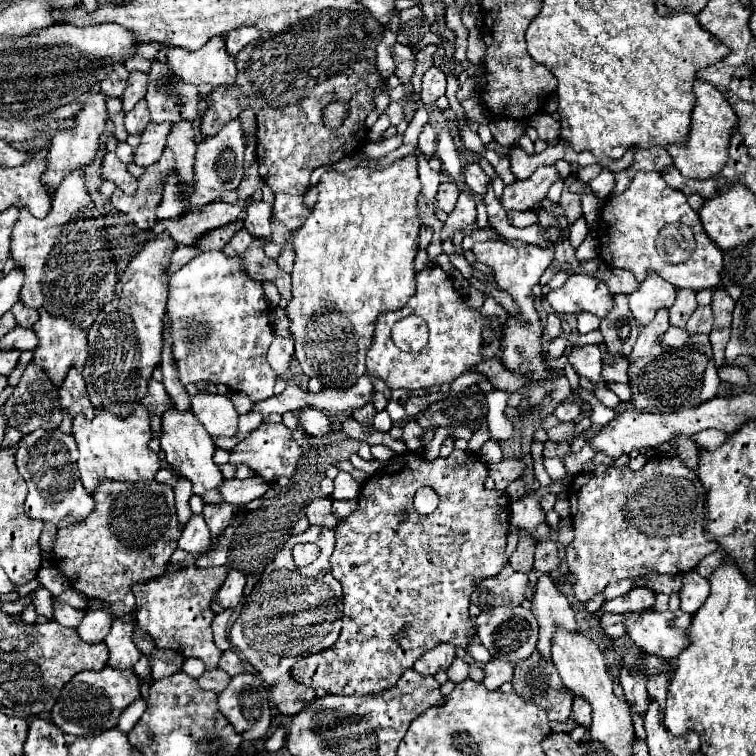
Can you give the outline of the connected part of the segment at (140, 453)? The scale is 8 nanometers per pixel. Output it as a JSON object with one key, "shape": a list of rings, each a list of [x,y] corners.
{"shape":[[[138,404],[134,416],[120,418],[110,416],[106,410],[96,412],[92,420],[76,416],[72,420],[74,424],[74,440],[80,450],[78,458],[78,470],[80,480],[86,488],[86,492],[92,496],[96,486],[102,480],[116,480],[116,482],[152,482],[156,472],[160,470],[160,458],[156,452],[148,448],[148,442],[152,440],[150,430],[150,412]]]}

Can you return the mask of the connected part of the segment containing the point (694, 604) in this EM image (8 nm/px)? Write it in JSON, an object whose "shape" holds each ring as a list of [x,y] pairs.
{"shape":[[[696,570],[686,572],[686,576],[682,576],[682,592],[680,592],[682,606],[680,608],[684,612],[696,614],[708,596],[710,596],[710,582],[702,578],[700,574],[696,574]]]}

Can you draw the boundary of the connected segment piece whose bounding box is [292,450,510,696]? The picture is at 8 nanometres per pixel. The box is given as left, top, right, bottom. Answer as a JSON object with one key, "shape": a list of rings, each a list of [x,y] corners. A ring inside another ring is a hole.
{"shape":[[[452,450],[452,454],[448,458],[438,458],[434,462],[426,462],[420,456],[420,452],[398,454],[380,472],[376,472],[374,476],[368,478],[368,482],[362,486],[362,492],[360,492],[360,498],[358,498],[358,510],[352,512],[348,518],[340,520],[340,524],[336,526],[336,548],[334,548],[334,554],[332,554],[332,574],[342,582],[342,588],[344,588],[344,620],[342,620],[340,638],[338,638],[338,642],[332,648],[322,650],[322,652],[312,654],[312,656],[306,656],[300,662],[296,662],[294,668],[292,668],[292,678],[296,682],[312,686],[312,688],[320,688],[322,686],[326,692],[340,694],[340,696],[378,696],[384,690],[392,688],[400,680],[404,670],[412,668],[414,662],[424,652],[432,650],[434,646],[438,646],[442,642],[450,642],[454,646],[468,648],[470,640],[476,634],[474,622],[472,622],[472,618],[468,614],[470,594],[474,592],[474,588],[476,588],[476,584],[480,580],[496,576],[508,564],[508,556],[504,552],[506,552],[506,536],[508,536],[508,530],[510,530],[510,520],[508,520],[508,516],[510,516],[510,500],[508,500],[508,496],[504,492],[486,488],[486,478],[488,478],[486,466],[480,462],[480,458],[476,454],[470,454],[468,450]],[[422,486],[434,488],[436,494],[440,496],[440,506],[428,516],[418,514],[414,510],[414,504],[412,504],[412,498],[414,498],[416,490],[420,490]],[[400,510],[406,514],[406,522],[400,522]],[[402,628],[406,628],[406,634],[402,638],[398,638],[398,640],[392,638]]]}

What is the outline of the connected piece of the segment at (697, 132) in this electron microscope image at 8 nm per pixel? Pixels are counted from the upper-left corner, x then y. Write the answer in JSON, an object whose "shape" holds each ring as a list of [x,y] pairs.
{"shape":[[[696,80],[694,92],[696,92],[696,106],[692,112],[692,130],[688,136],[688,146],[670,146],[666,150],[672,156],[678,172],[682,172],[682,176],[708,180],[714,178],[726,164],[730,136],[738,128],[738,116],[726,102],[726,98],[712,84]]]}

